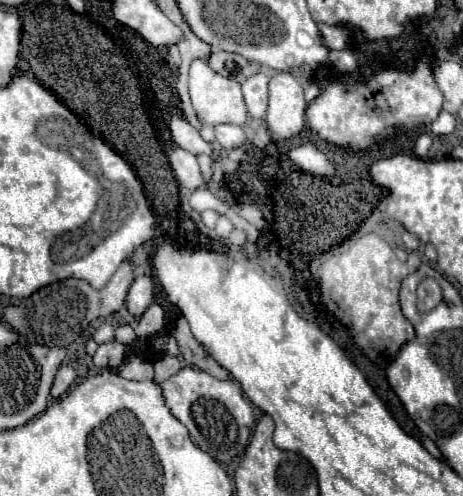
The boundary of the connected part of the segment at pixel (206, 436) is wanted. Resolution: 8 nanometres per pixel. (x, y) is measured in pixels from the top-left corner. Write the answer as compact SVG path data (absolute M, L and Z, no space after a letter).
M185 366L161 386L165 404L173 416L187 426L195 444L211 458L219 462L231 462L235 456L245 452L255 424L255 412L251 402L243 396L243 390L233 380L217 380L199 368Z

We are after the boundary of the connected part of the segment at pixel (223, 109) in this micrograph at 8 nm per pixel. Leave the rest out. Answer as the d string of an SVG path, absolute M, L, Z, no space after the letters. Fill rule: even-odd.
M195 60L189 70L189 94L193 108L197 116L215 126L215 124L245 124L247 122L247 108L241 94L241 84L229 78L223 78L221 74L213 72L207 64L207 60Z

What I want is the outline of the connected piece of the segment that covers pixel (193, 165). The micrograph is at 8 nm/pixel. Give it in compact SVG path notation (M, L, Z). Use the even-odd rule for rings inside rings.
M175 142L167 148L167 156L169 156L169 164L181 188L195 190L201 186L201 170L197 164L197 156L183 150Z

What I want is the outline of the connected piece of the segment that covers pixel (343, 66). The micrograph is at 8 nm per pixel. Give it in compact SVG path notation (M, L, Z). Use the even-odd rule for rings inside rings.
M349 48L331 52L329 58L331 58L331 64L333 64L339 72L343 72L343 74L351 74L351 72L355 72L355 68L357 68L357 56L355 56L353 50L349 50Z

